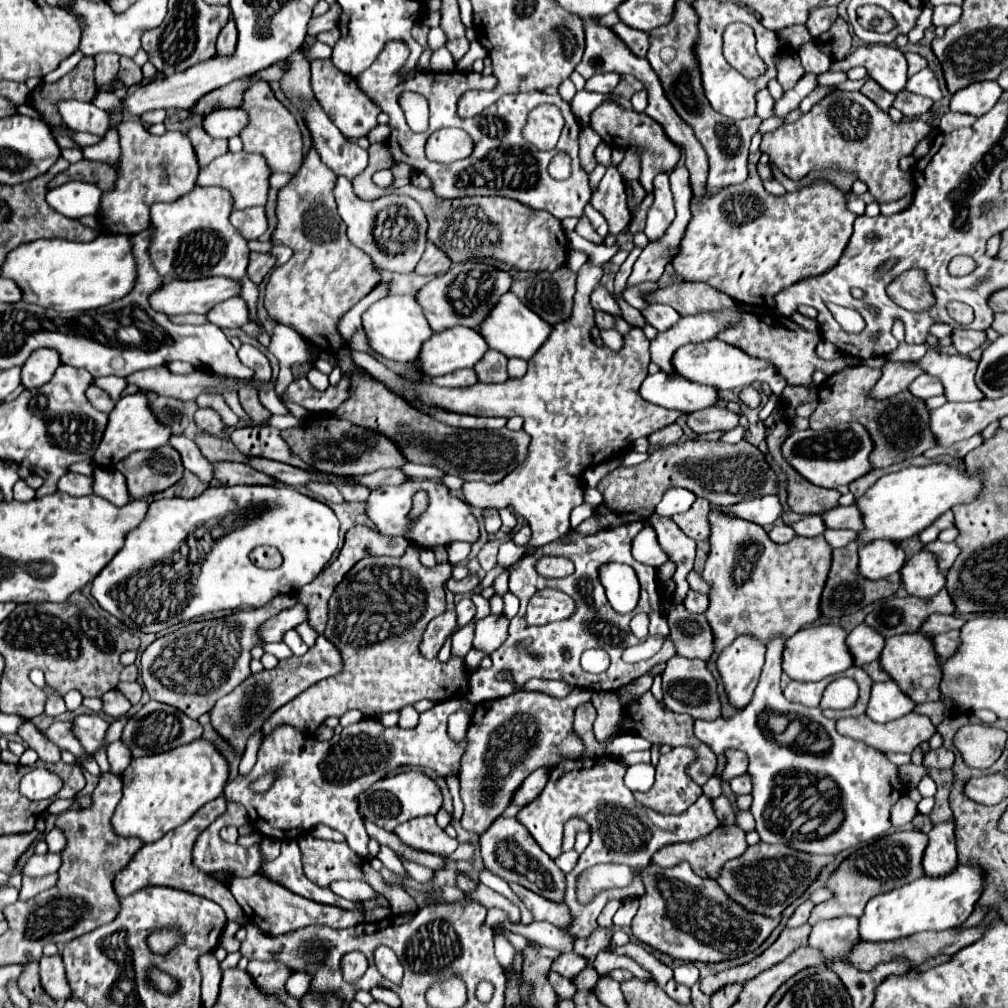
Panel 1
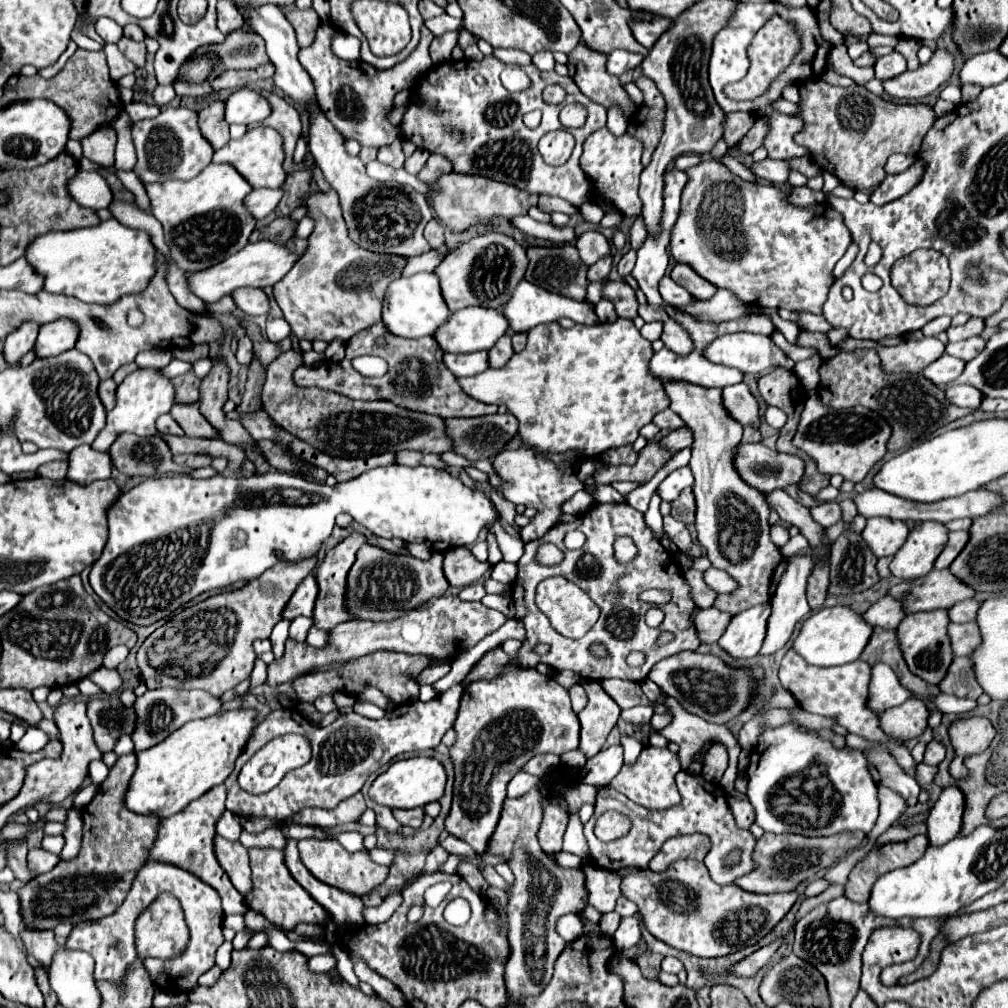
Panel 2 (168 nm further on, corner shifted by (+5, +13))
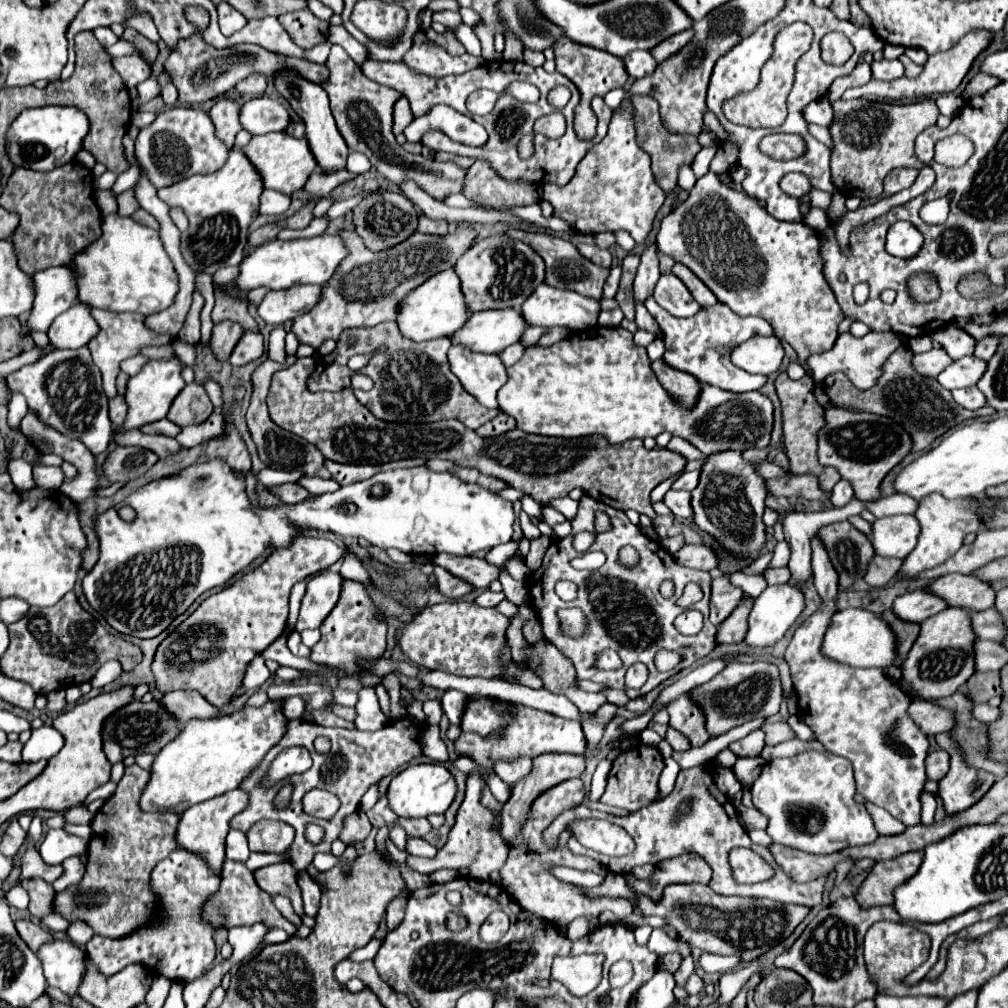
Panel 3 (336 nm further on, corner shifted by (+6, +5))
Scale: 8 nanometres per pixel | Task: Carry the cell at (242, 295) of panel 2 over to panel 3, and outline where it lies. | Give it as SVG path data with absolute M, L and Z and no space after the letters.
M298 284L286 290L268 292L268 296L258 304L258 314L268 324L280 326L286 320L294 320L296 316L302 316L316 304L322 296L322 286L314 284Z

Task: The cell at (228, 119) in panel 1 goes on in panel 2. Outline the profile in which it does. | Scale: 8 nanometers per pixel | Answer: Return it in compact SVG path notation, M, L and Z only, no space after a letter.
M241 88L225 100L227 124L253 124L269 114L269 104L253 88Z

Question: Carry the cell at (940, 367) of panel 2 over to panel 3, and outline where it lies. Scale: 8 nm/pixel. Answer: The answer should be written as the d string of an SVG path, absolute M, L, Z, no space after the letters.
M964 356L964 358L952 362L944 372L940 372L938 382L948 390L976 386L976 382L982 378L984 370L986 370L986 360L980 360L976 356Z

